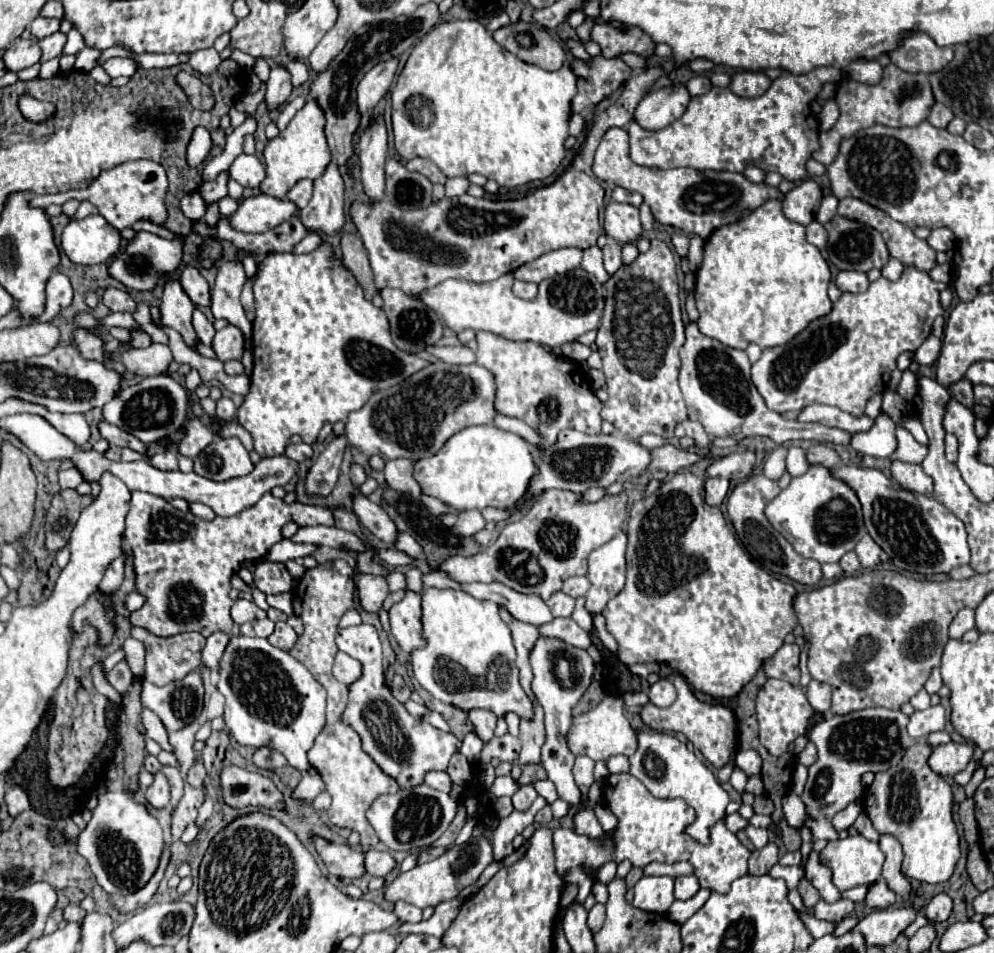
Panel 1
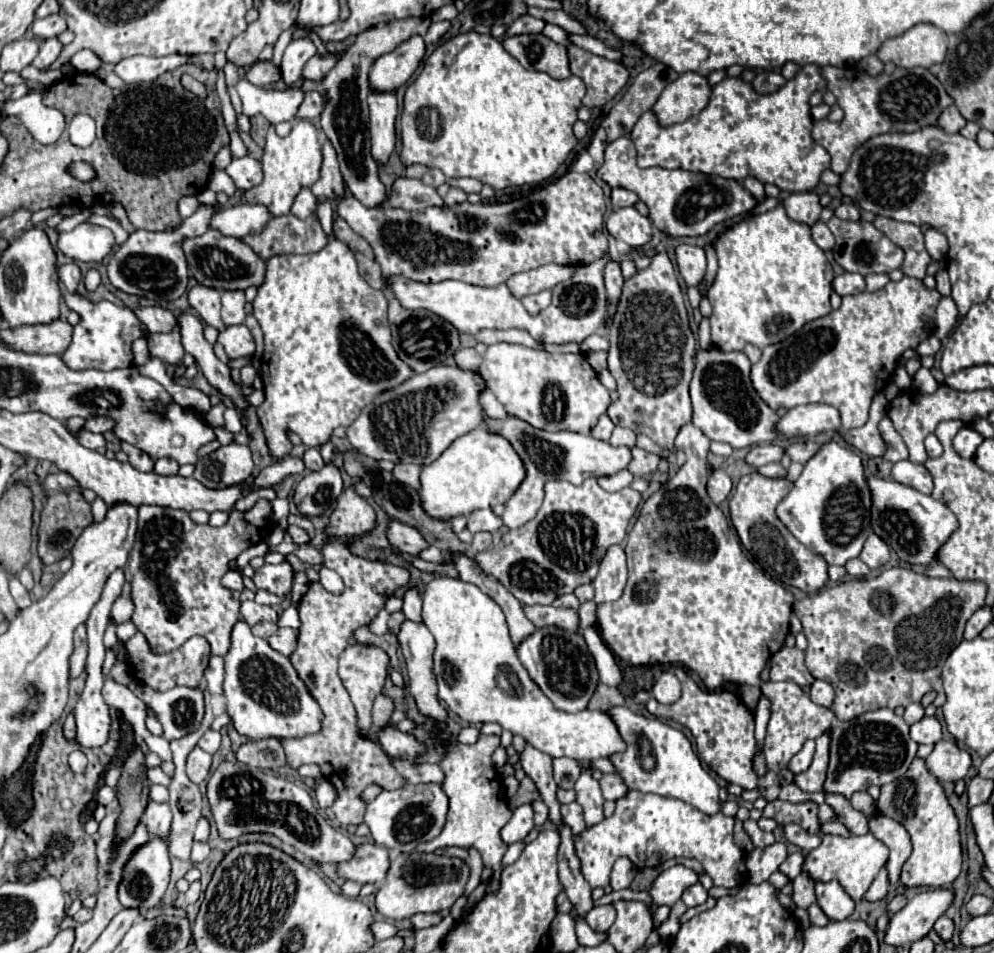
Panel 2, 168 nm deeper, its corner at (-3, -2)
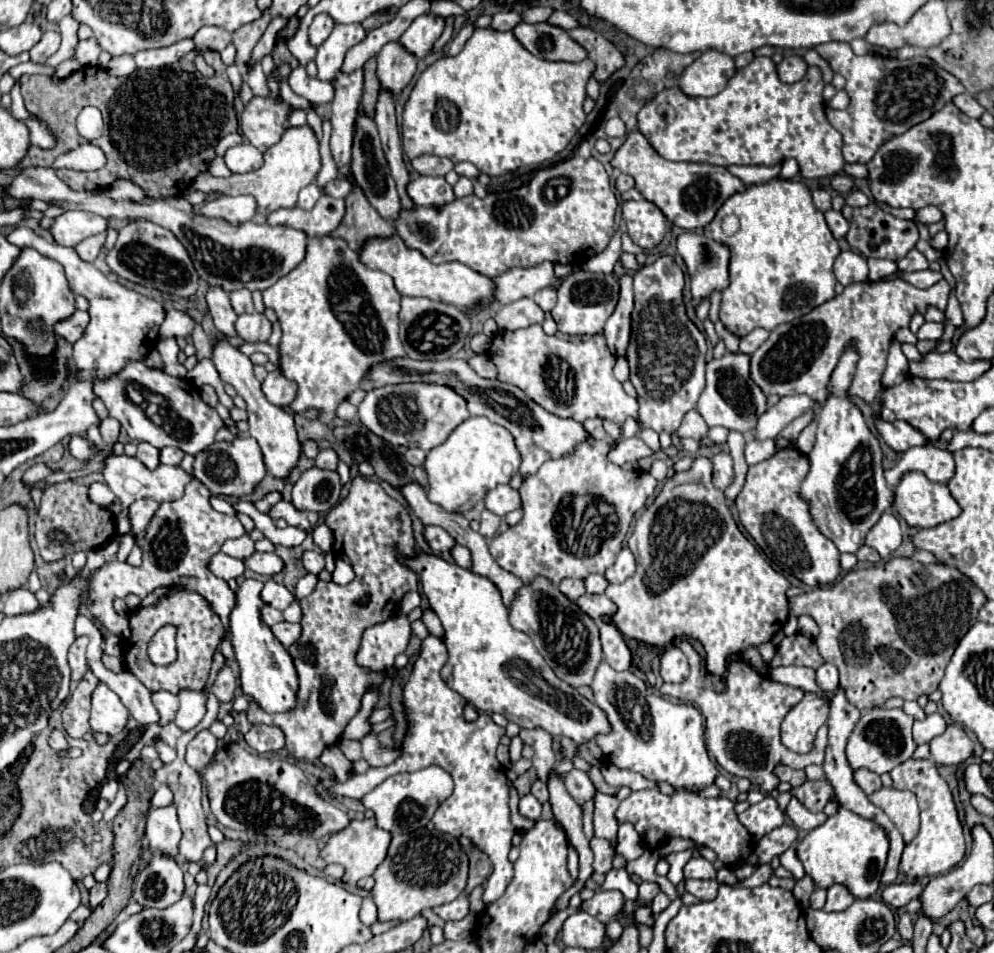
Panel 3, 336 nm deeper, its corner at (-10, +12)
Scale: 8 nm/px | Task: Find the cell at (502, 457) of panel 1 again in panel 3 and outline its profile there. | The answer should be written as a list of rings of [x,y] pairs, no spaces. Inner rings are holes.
[[[483,416],[467,418],[441,446],[427,452],[423,468],[429,476],[429,500],[447,512],[467,512],[481,502],[491,488],[497,484],[507,484],[519,470],[519,462],[521,454],[507,428],[501,428]]]

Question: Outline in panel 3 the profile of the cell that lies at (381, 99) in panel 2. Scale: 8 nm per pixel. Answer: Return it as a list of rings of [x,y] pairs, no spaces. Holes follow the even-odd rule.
[[[397,40],[387,42],[381,52],[375,56],[377,60],[377,78],[383,88],[399,94],[413,78],[417,68],[417,58],[405,50]]]

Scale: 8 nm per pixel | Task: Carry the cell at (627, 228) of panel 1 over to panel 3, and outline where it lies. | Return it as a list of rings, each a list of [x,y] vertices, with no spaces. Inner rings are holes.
[[[629,200],[623,204],[623,220],[631,240],[643,250],[651,250],[665,238],[667,218],[649,200]]]

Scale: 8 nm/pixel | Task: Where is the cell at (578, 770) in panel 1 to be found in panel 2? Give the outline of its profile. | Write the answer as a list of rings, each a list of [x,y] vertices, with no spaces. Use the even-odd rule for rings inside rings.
[[[592,766],[584,768],[576,786],[574,786],[576,802],[584,808],[586,826],[592,826],[592,824],[598,824],[598,822],[604,820],[604,814],[602,814],[604,798],[602,798],[602,792],[600,792],[598,780],[594,780],[594,776],[592,776],[592,770],[594,770]]]

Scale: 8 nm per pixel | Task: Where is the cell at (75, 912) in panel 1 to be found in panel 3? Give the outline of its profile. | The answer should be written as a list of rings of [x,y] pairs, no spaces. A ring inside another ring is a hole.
[[[97,882],[91,890],[89,890],[89,896],[91,896],[91,908],[95,908],[95,906],[99,906],[103,900],[105,900],[105,896],[107,896],[107,882]]]

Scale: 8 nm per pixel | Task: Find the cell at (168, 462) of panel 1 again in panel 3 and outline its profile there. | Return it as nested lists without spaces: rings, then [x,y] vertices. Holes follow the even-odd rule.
[[[163,448],[161,456],[159,456],[159,462],[169,464],[169,466],[177,466],[183,460],[183,456],[185,454],[179,448]]]

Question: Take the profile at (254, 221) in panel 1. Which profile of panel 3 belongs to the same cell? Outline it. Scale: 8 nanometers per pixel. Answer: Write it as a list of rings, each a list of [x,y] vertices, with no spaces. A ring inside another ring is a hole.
[[[217,196],[207,200],[197,214],[207,218],[223,218],[231,224],[243,224],[257,214],[253,196]]]

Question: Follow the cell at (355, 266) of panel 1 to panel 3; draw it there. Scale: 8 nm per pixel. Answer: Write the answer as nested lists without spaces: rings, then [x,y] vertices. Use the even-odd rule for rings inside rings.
[[[349,176],[349,180],[353,182],[353,192],[345,198],[347,214],[343,216],[343,222],[331,232],[331,236],[343,238],[353,250],[359,250],[367,238],[393,236],[393,224],[379,216],[379,212],[369,204],[361,188],[357,188],[353,176]]]

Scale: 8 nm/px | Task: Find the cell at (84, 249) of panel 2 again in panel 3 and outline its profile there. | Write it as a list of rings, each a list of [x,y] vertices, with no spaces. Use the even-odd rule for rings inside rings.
[[[63,212],[51,224],[51,234],[61,246],[77,246],[81,240],[107,230],[107,220],[93,212]]]

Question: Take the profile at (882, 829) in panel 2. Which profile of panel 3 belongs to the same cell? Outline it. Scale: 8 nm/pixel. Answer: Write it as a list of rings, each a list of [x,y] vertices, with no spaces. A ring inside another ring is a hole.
[[[883,786],[881,790],[869,794],[869,800],[891,818],[905,842],[915,838],[919,832],[919,806],[913,792]]]

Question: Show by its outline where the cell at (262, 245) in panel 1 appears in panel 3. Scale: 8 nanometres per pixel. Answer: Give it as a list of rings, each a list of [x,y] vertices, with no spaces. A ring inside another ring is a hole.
[[[327,194],[317,200],[313,210],[301,210],[301,208],[289,208],[289,210],[277,210],[271,212],[267,222],[271,226],[291,226],[297,230],[303,230],[309,238],[315,236],[327,236],[333,232],[345,214],[345,202],[331,198]]]

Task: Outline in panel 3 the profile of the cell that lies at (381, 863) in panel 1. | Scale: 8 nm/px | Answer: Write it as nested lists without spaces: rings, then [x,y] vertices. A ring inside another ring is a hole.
[[[363,818],[363,820],[351,820],[347,828],[343,828],[341,832],[335,832],[327,844],[321,850],[321,858],[325,862],[337,862],[345,868],[345,874],[339,878],[339,882],[355,886],[357,880],[371,876],[375,872],[375,868],[381,864],[381,860],[385,860],[385,852],[389,848],[389,840],[391,834],[377,828],[373,818]]]

